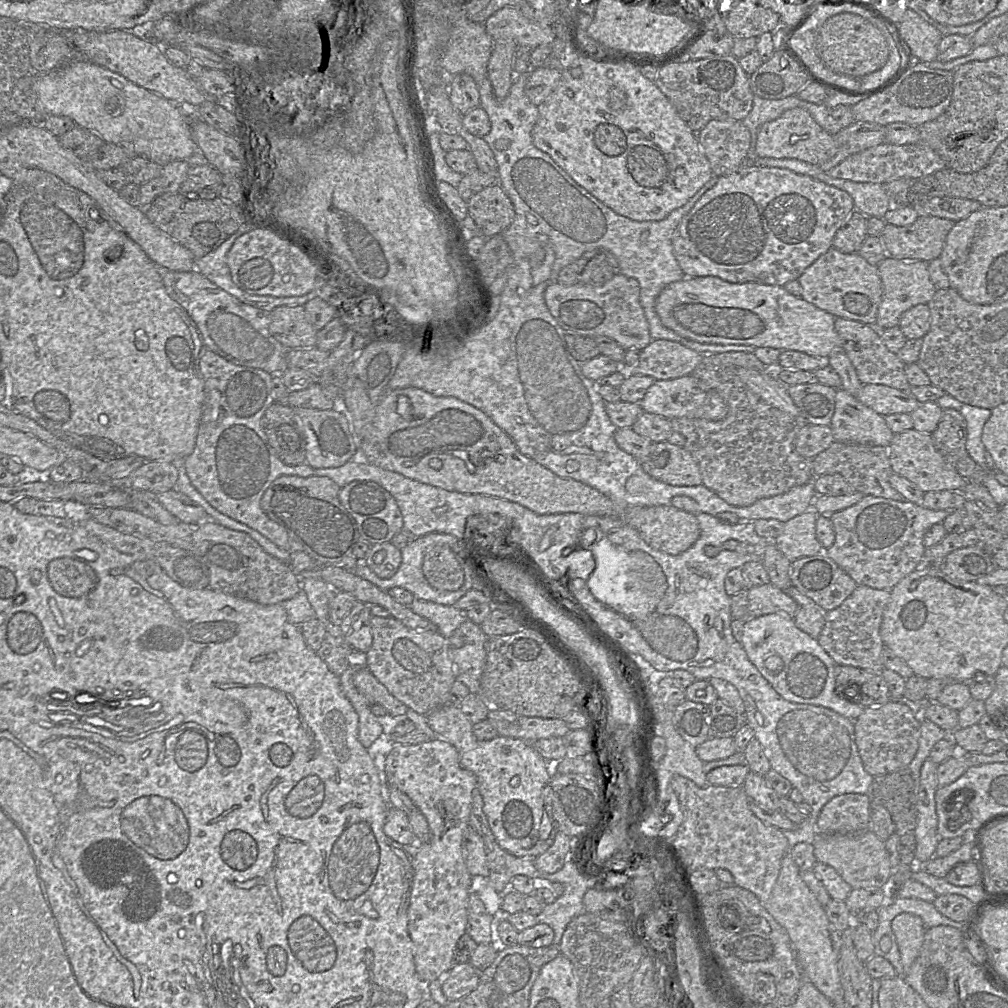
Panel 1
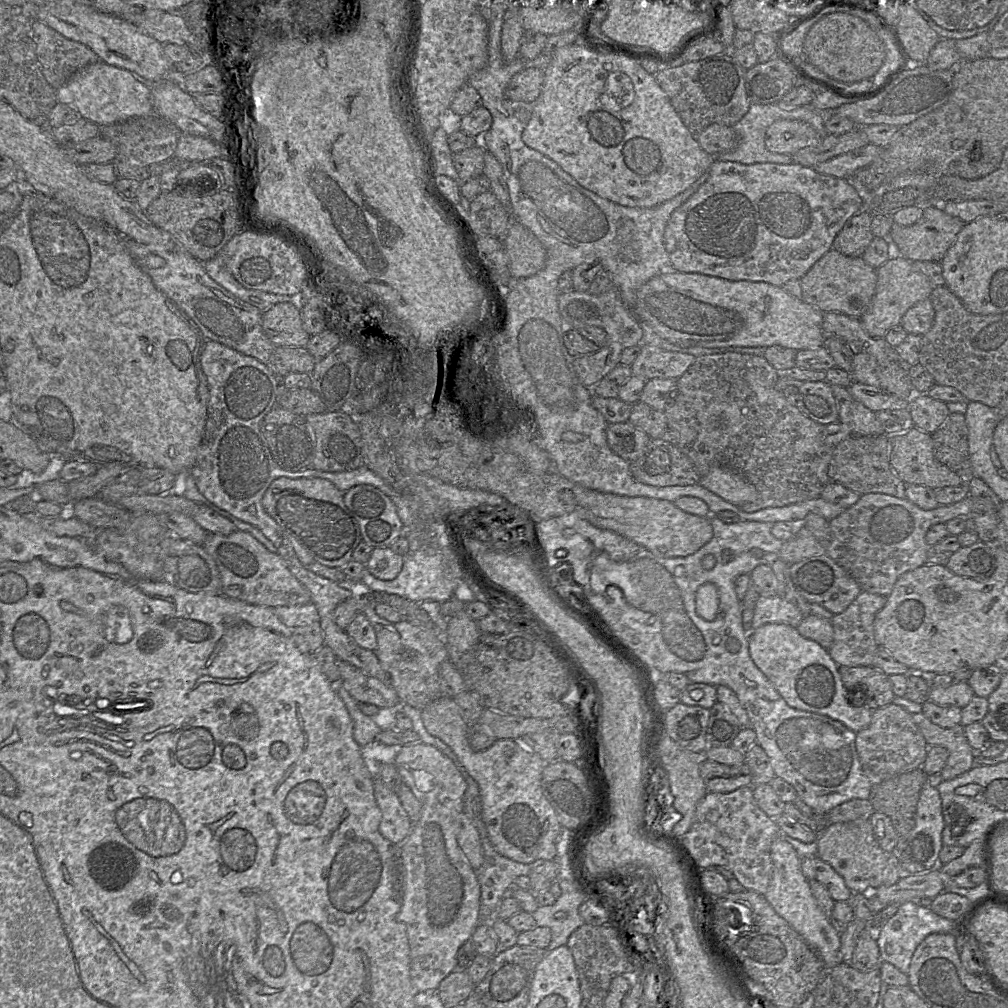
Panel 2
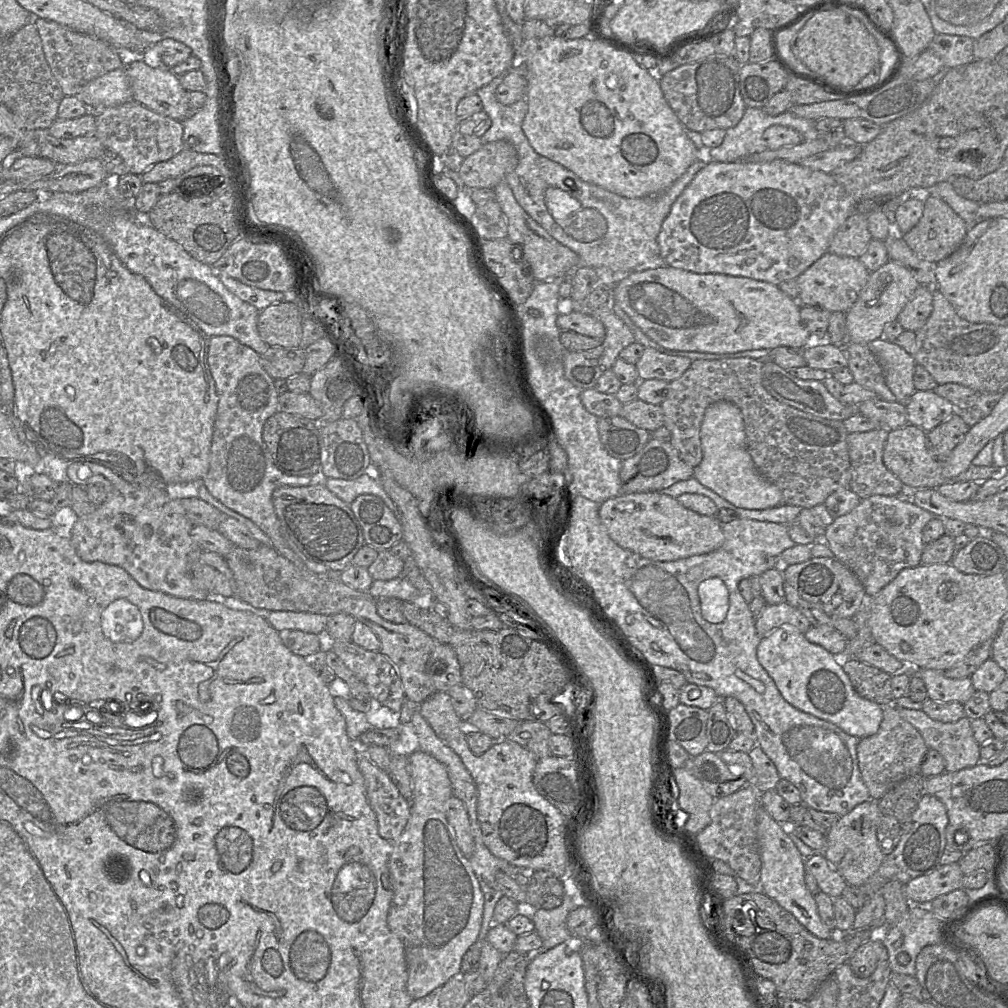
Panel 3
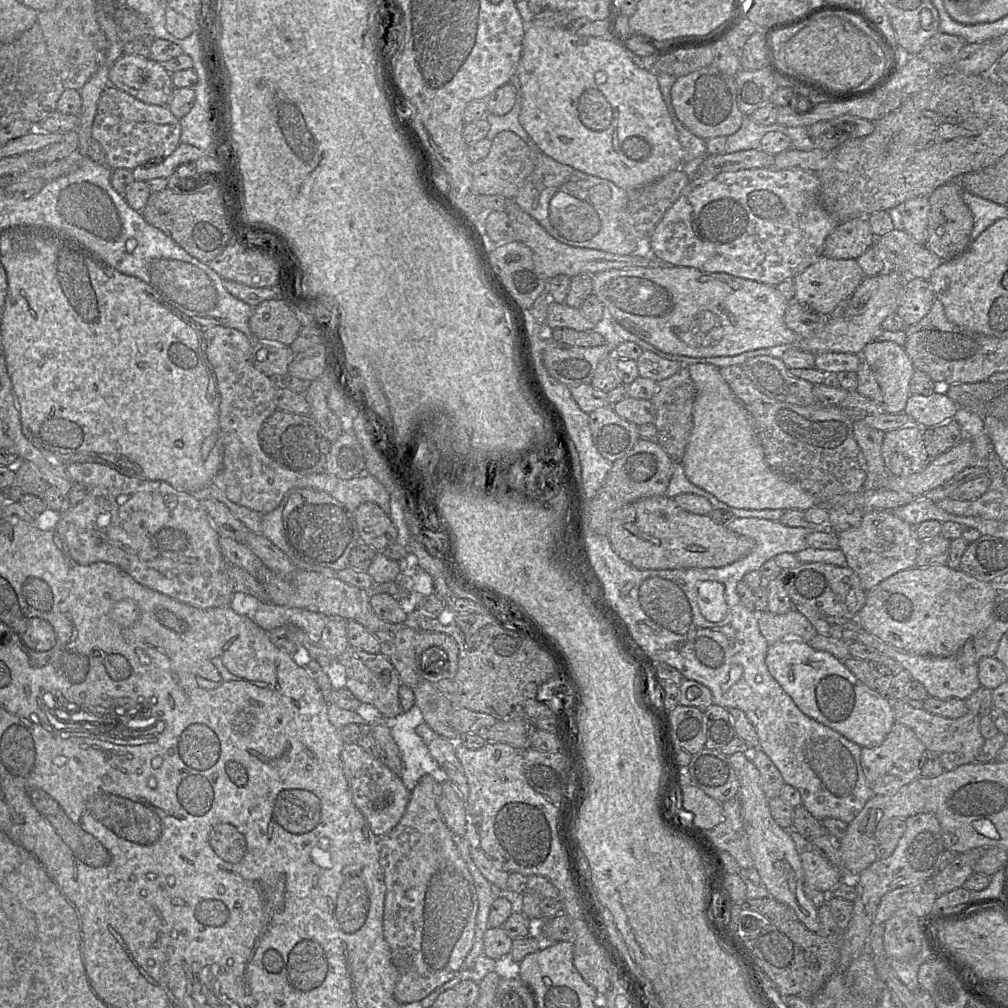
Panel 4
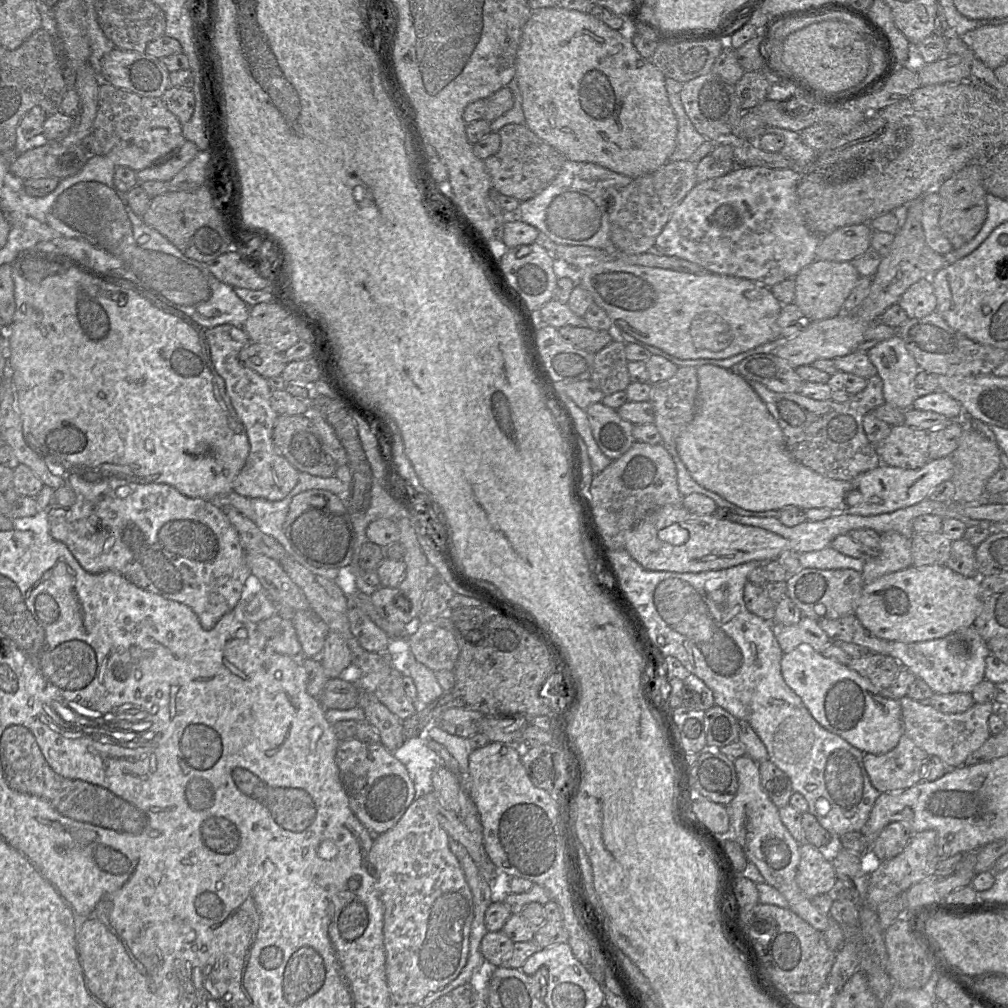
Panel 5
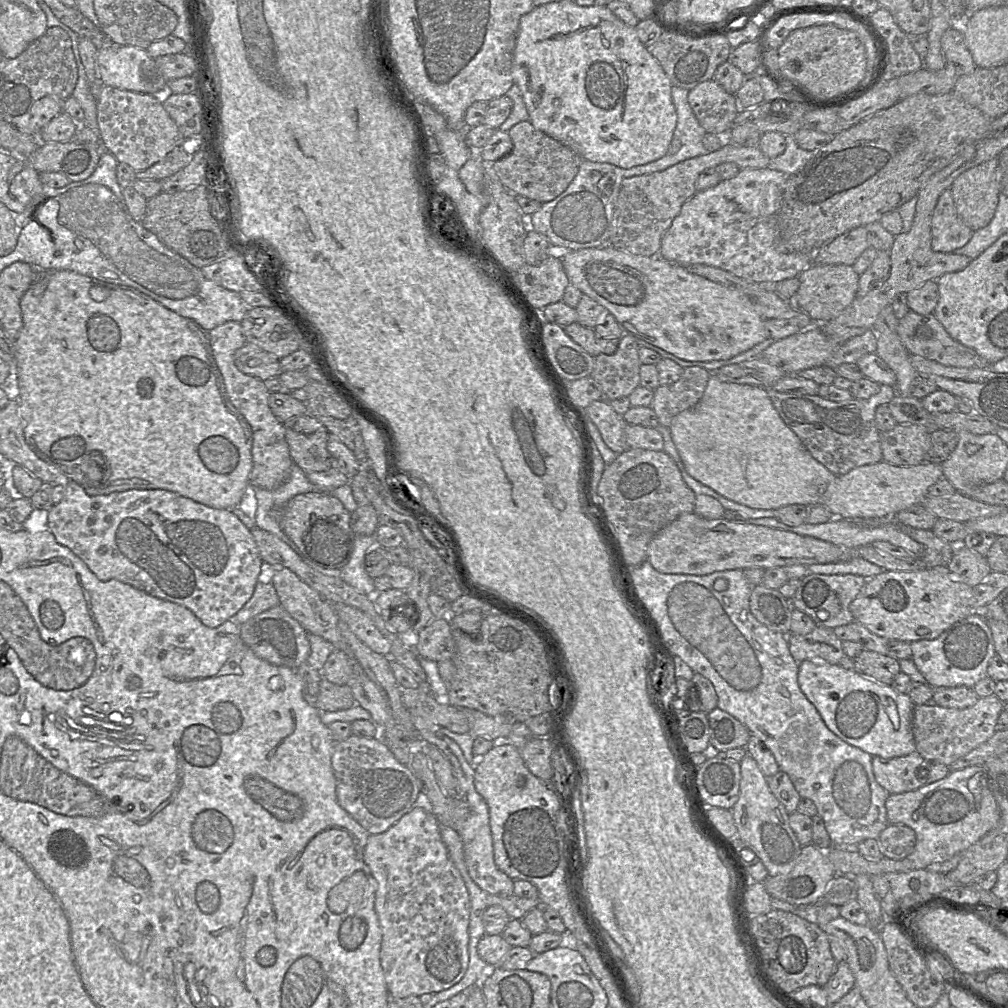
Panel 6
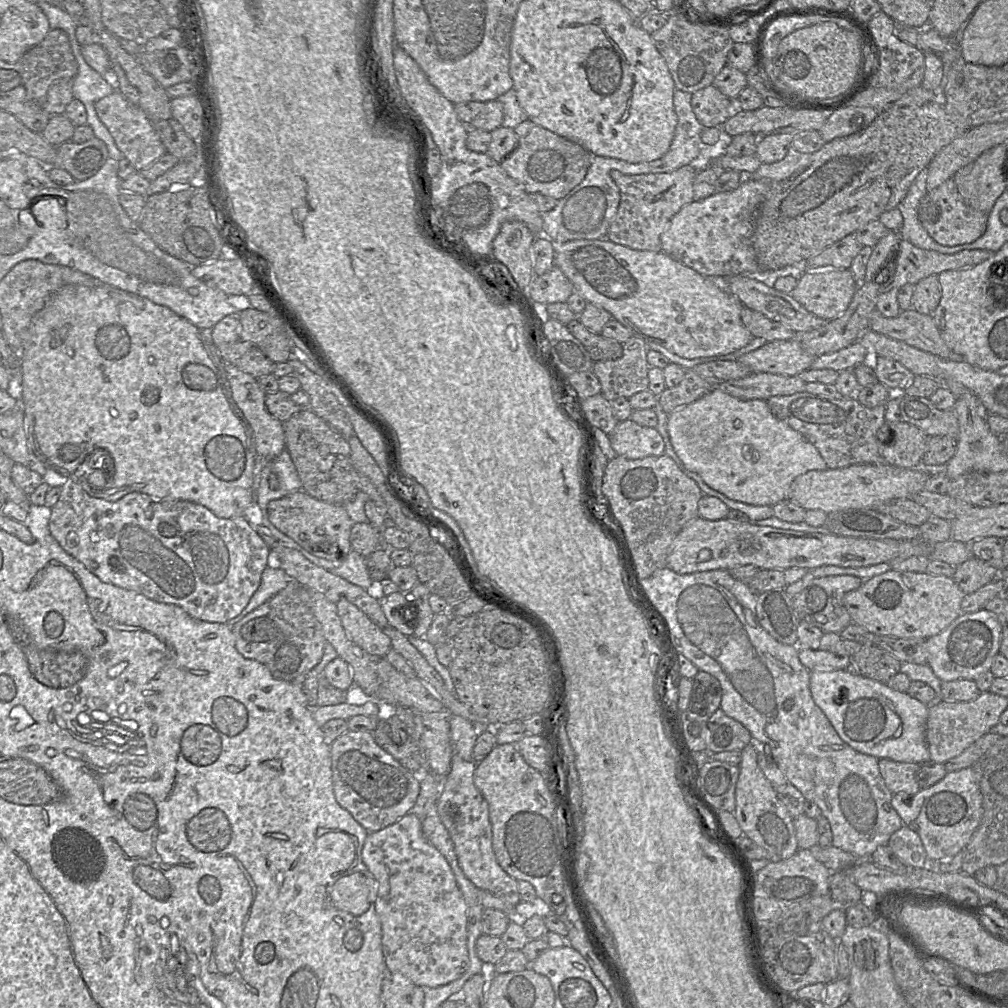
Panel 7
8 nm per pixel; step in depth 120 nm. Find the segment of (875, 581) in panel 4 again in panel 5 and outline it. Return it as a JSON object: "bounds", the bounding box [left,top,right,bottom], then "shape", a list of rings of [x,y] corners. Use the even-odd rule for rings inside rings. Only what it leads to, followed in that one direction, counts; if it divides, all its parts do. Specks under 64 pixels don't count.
{"bounds":[861,531,912,583],"shape":[[[895,531],[880,534],[877,555],[866,559],[861,575],[864,583],[912,566],[911,539]]]}

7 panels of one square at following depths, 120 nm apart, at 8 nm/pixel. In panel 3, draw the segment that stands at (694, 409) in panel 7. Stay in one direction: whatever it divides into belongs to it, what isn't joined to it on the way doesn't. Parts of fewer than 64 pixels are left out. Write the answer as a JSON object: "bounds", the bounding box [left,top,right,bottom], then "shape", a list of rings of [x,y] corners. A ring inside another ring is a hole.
{"bounds":[693,401,783,509],"shape":[[[718,401],[707,407],[700,429],[703,458],[693,468],[693,477],[719,496],[745,509],[766,509],[783,505],[781,490],[763,478],[755,468],[746,447],[746,434],[741,410],[728,401]]]}

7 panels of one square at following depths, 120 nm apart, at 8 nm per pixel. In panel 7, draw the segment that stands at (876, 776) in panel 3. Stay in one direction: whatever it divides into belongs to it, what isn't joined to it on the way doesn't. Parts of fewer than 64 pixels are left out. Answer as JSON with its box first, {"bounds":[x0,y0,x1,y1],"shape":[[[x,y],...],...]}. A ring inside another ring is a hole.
{"bounds":[878,759,921,795],"shape":[[[879,759],[878,766],[885,785],[893,794],[904,792],[914,795],[921,789],[917,772],[920,764]]]}

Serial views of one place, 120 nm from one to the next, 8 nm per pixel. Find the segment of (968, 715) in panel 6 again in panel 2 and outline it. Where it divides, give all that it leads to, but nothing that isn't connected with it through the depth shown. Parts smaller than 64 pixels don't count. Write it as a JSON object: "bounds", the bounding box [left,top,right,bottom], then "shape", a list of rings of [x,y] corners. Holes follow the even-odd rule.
{"bounds":[912,712,976,780],"shape":[[[922,712],[912,714],[928,746],[942,746],[948,751],[947,762],[939,774],[941,780],[952,780],[975,765],[976,752],[970,746],[963,725],[943,728],[934,724]]]}

